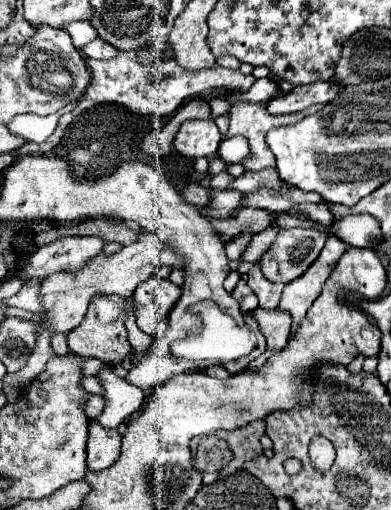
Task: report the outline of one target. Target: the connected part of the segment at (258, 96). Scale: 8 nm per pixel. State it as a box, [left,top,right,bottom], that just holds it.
[229,78,281,104]

